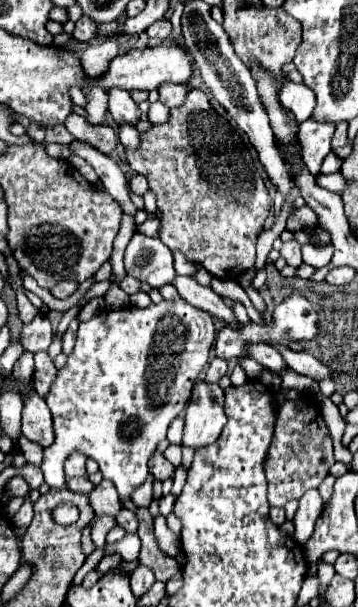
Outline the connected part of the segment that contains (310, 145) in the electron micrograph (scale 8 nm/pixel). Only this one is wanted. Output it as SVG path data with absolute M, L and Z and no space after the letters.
M307 118L299 126L299 142L301 142L301 154L305 166L311 170L313 176L321 172L321 164L325 156L331 152L331 138L333 138L335 126L315 122Z

